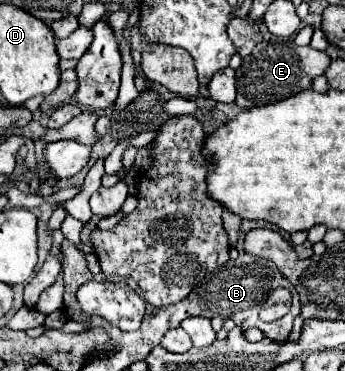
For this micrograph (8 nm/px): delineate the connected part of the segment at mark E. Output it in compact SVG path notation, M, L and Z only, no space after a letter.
M271 36L267 42L257 44L257 48L243 58L243 64L237 70L237 100L235 104L243 110L251 110L257 106L273 104L277 100L285 100L287 96L295 96L301 90L311 86L315 76L321 76L329 66L329 56L325 52L313 50L311 46L293 46L291 38Z

